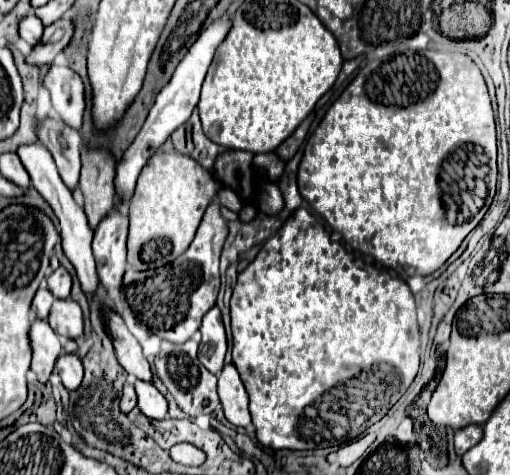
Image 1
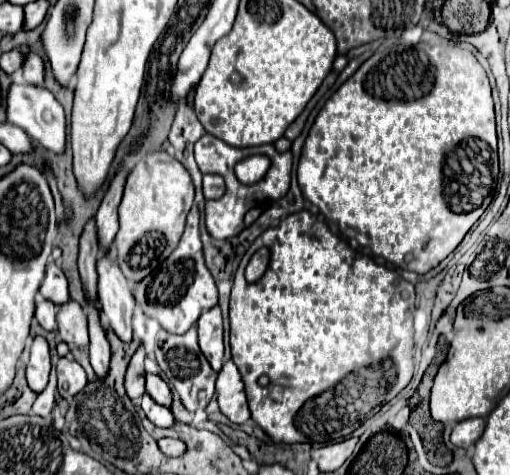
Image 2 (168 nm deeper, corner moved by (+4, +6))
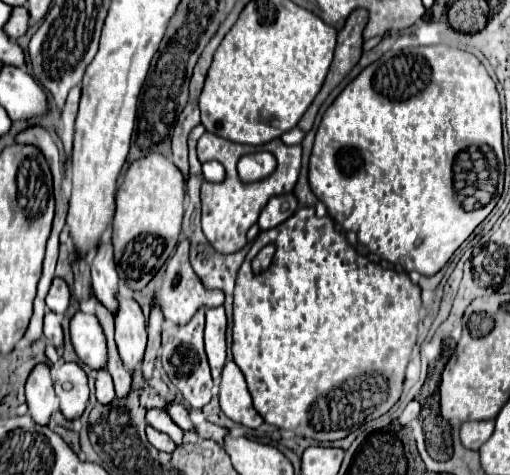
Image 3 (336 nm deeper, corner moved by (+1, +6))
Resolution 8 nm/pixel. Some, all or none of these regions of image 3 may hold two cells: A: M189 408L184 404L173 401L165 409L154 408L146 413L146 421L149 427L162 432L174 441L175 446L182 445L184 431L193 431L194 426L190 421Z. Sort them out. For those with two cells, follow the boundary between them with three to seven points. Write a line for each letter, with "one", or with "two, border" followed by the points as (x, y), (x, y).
A: two, border (166, 409), (171, 419), (183, 431)

